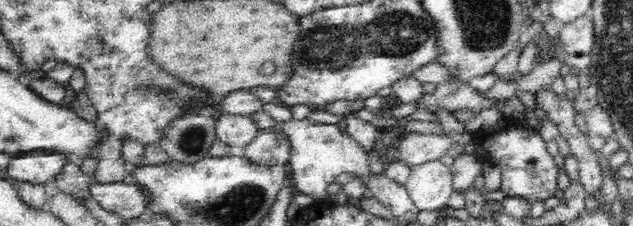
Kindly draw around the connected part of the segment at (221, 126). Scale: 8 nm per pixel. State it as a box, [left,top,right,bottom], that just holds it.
[216,113,260,148]

